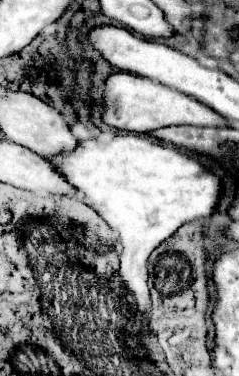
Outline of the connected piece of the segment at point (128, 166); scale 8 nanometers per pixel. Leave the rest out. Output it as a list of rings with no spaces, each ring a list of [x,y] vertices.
[[[135,133],[117,135],[113,139],[79,141],[73,151],[65,151],[65,155],[49,155],[45,159],[49,159],[49,163],[53,163],[65,179],[69,179],[71,187],[77,187],[89,207],[97,211],[113,231],[119,233],[123,245],[119,279],[123,289],[133,297],[137,313],[143,321],[143,327],[129,335],[129,339],[133,339],[135,345],[143,345],[143,339],[151,335],[147,257],[157,243],[173,235],[177,227],[213,213],[219,199],[221,181],[203,169],[197,159],[181,153],[177,147],[161,145]]]

